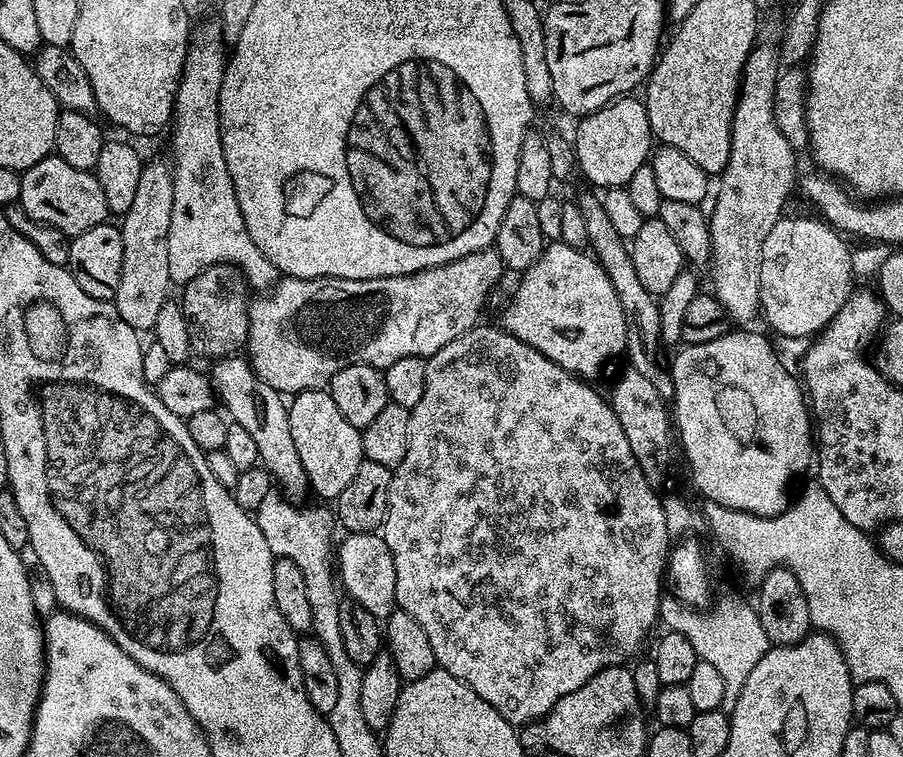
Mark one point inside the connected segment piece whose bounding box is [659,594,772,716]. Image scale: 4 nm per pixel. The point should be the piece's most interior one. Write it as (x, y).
(731, 638)

